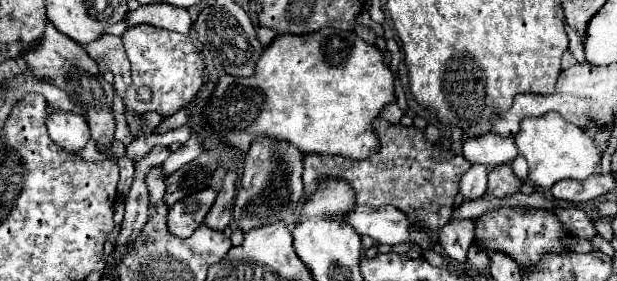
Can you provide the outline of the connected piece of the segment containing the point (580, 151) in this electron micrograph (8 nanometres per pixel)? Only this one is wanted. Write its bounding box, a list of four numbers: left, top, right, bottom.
[515,111,601,189]

